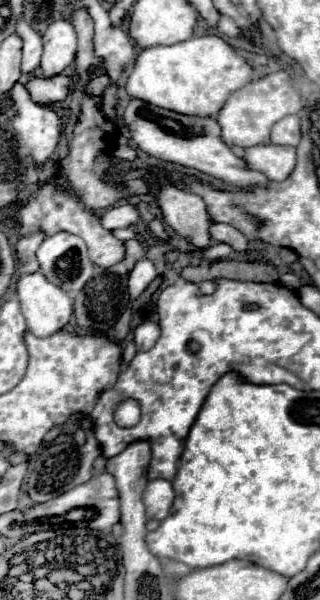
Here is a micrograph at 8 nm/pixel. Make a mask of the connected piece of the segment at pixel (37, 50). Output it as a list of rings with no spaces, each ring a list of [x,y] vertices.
[[[20,20],[16,24],[16,34],[22,38],[22,74],[30,74],[38,68],[42,56],[42,36],[36,34],[28,22]]]

